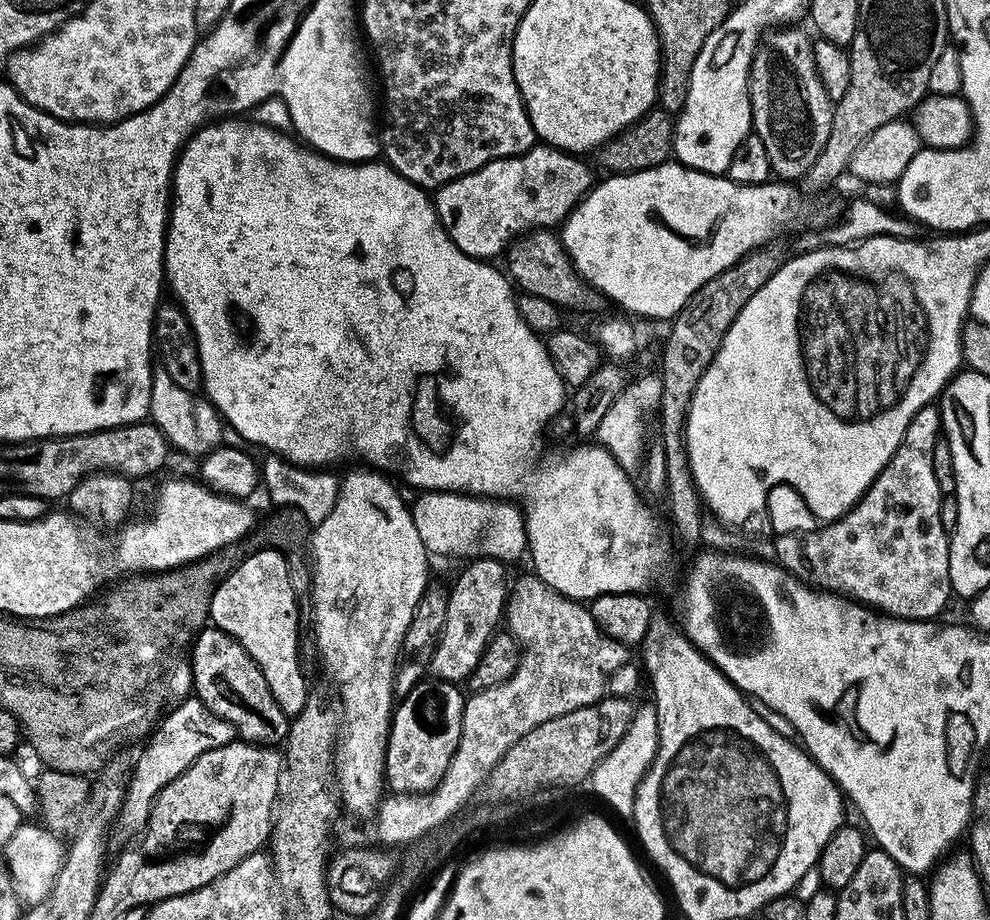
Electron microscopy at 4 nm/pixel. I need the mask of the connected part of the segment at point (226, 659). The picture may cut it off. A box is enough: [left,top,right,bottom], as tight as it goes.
[192,626,290,746]

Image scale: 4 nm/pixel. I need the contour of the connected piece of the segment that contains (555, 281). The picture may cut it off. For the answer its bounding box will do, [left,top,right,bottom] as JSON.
[506,230,606,312]

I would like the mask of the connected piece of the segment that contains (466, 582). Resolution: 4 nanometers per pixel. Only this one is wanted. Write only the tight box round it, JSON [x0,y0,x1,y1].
[430,558,510,682]

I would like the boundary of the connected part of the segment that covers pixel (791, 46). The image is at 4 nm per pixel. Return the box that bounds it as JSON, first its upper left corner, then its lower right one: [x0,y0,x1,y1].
[748,26,834,182]

